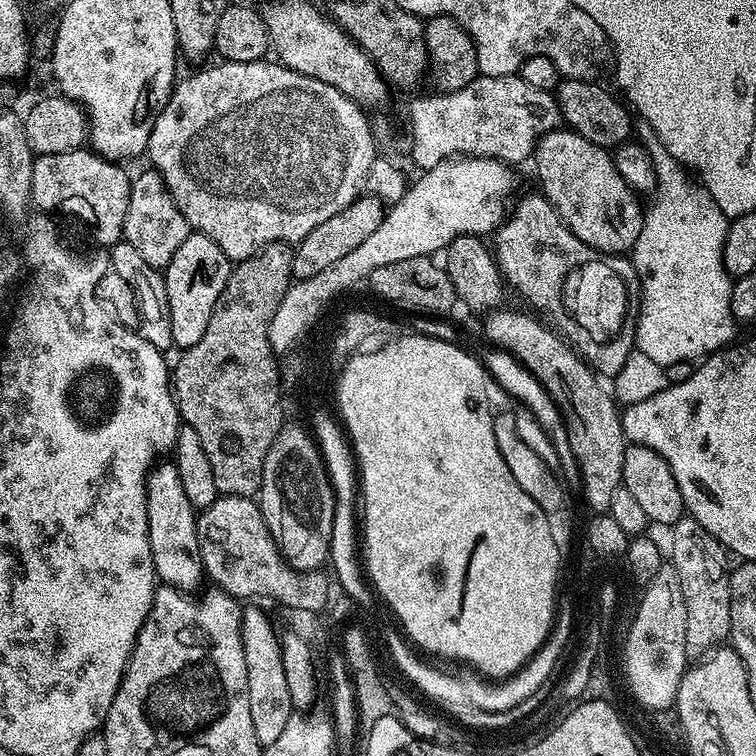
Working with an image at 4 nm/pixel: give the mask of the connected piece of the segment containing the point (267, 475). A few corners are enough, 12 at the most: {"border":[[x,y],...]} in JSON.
{"border":[[281,427],[264,459],[258,507],[291,568],[325,567],[332,520],[302,528],[270,480],[328,474],[307,427]]}

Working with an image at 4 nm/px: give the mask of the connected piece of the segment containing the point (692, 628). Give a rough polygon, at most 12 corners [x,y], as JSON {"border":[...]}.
{"border":[[693,516],[671,525],[696,662],[732,635],[729,553]]}

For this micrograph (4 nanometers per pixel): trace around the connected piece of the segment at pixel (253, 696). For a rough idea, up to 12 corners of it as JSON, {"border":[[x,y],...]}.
{"border":[[260,608],[240,617],[250,719],[261,746],[294,713],[281,633]]}

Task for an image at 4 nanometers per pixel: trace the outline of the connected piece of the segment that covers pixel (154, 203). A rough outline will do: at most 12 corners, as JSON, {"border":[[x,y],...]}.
{"border":[[159,172],[132,180],[123,239],[163,270],[186,218]]}

